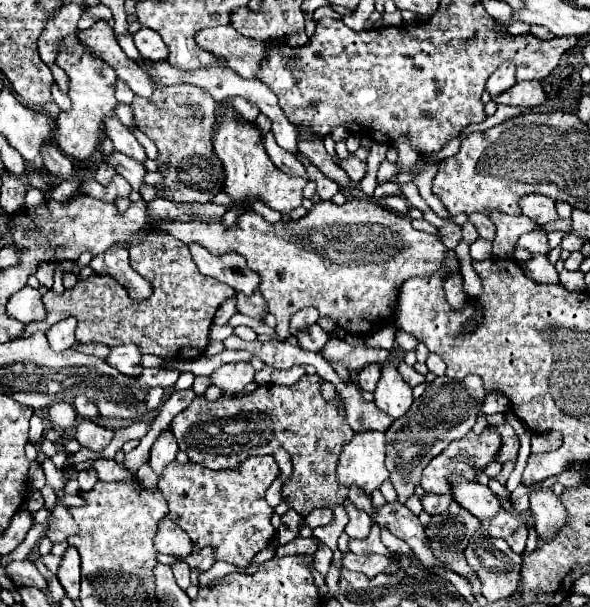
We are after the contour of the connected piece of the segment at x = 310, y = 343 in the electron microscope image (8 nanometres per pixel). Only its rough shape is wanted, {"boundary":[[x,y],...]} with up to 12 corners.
{"boundary":[[318,324],[296,334],[302,350],[324,350],[330,334]]}

